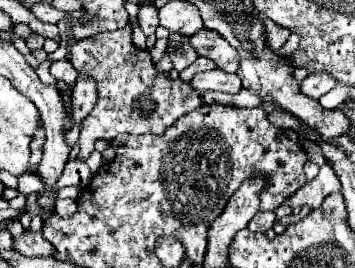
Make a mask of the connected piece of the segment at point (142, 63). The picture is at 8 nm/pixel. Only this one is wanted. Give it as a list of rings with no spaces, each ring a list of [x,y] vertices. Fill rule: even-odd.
[[[130,25],[118,31],[106,31],[90,39],[76,41],[74,45],[70,45],[70,53],[66,55],[66,59],[74,65],[80,77],[94,79],[98,87],[98,101],[94,109],[90,111],[90,115],[82,121],[80,153],[76,157],[78,161],[86,161],[90,157],[90,153],[94,151],[96,139],[112,141],[120,133],[162,135],[178,117],[202,105],[212,105],[212,103],[226,103],[236,107],[260,105],[258,95],[252,95],[246,89],[242,89],[236,95],[226,95],[216,91],[194,89],[192,85],[180,79],[170,79],[168,73],[162,73],[156,69],[156,63],[152,61],[152,55],[146,49],[138,49],[132,43]]]

